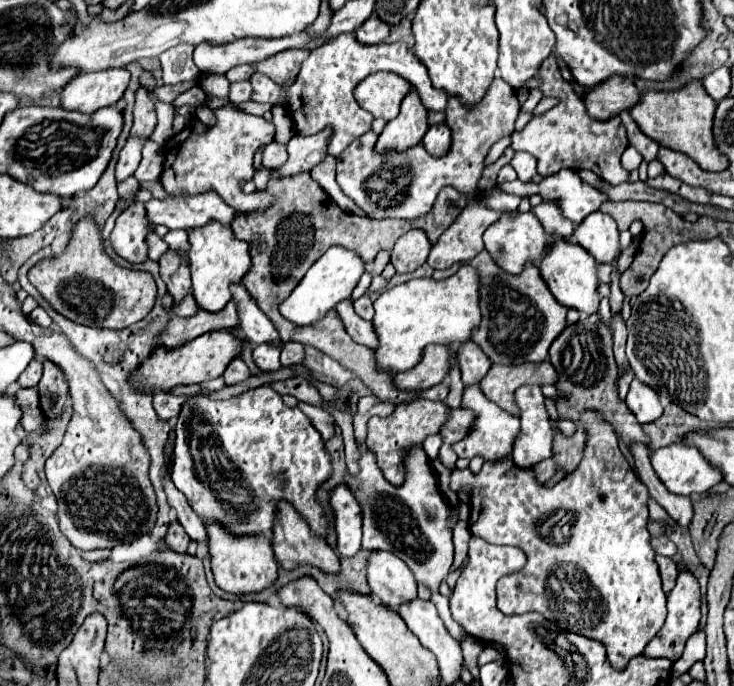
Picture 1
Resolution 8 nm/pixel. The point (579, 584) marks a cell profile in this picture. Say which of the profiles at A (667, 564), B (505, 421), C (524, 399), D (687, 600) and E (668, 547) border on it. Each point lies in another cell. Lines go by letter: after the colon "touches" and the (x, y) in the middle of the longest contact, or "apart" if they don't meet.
A: touches (659, 575)
B: touches (498, 460)
C: touches (517, 465)
D: touches (661, 627)
E: touches (651, 546)

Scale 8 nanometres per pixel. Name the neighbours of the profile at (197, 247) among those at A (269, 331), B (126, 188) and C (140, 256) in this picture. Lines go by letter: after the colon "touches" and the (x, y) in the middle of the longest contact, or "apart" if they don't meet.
A: touches (231, 289)
B: apart
C: apart

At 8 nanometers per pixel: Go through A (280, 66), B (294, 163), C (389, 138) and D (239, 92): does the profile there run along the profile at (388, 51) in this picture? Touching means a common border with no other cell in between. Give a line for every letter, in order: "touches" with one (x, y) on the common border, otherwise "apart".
A: touches (293, 81)
B: touches (318, 132)
C: touches (420, 98)
D: touches (251, 89)

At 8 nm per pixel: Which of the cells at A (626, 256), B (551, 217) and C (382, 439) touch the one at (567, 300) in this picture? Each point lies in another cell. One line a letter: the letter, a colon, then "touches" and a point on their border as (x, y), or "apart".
A: apart
B: touches (563, 238)
C: apart

